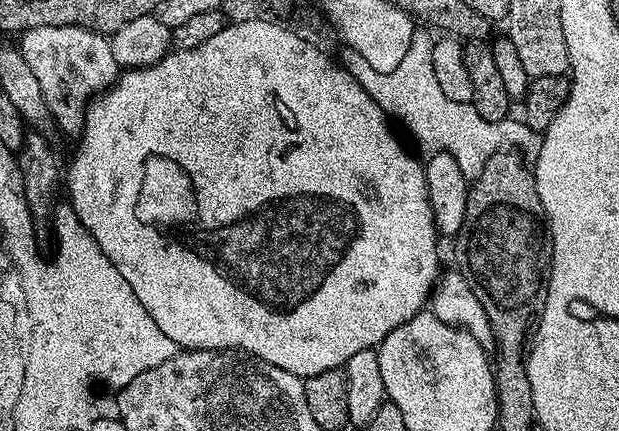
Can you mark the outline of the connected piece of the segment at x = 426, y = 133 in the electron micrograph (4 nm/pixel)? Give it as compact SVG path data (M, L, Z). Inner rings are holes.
M426 29L415 30L412 45L408 45L408 53L404 53L404 61L400 61L400 65L396 65L392 73L380 73L372 69L372 65L368 65L368 61L364 61L364 57L360 57L360 53L355 51L347 54L344 66L387 116L395 120L398 118L406 126L407 133L426 153L446 151L454 157L456 165L460 165L460 173L468 181L477 179L488 157L503 149L517 149L527 160L537 159L539 132L526 126L521 118L507 117L500 121L484 121L484 117L476 113L473 103L457 103L443 93L432 69L435 40L430 39L429 34L431 35L431 32Z

